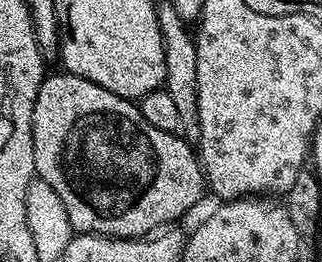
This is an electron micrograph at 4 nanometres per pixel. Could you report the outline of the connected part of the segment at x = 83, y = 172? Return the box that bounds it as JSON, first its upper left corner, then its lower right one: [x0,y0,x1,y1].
[33,72,207,238]

